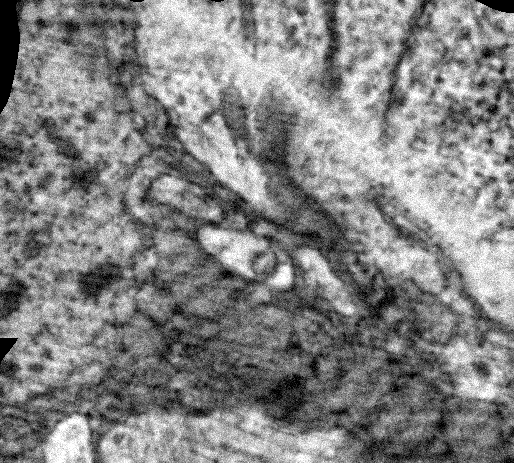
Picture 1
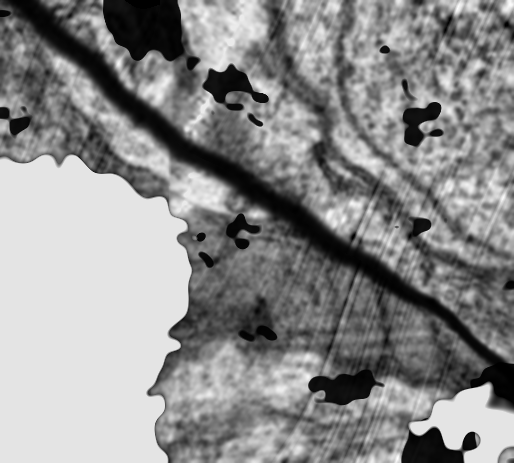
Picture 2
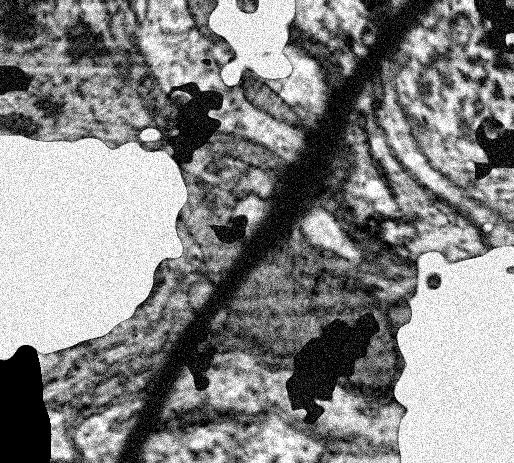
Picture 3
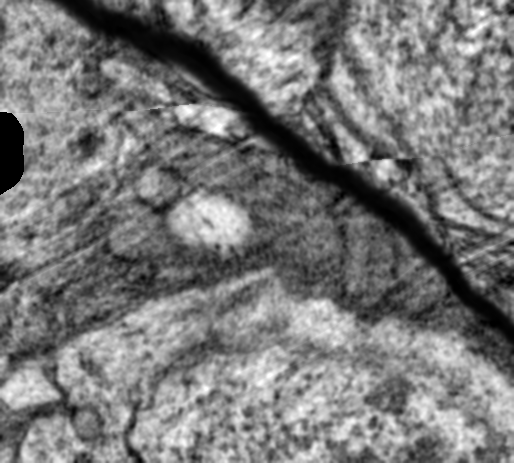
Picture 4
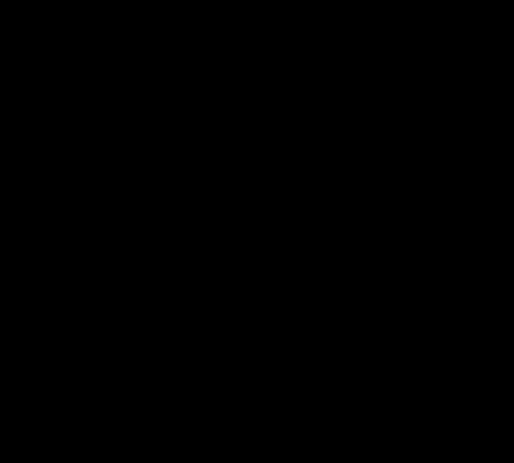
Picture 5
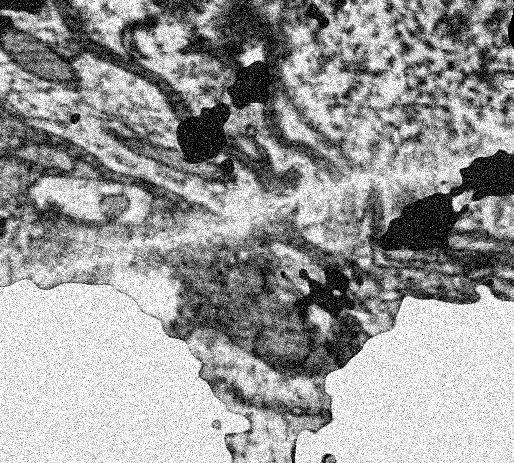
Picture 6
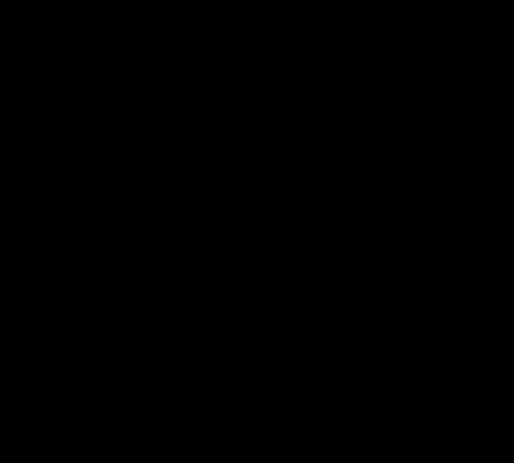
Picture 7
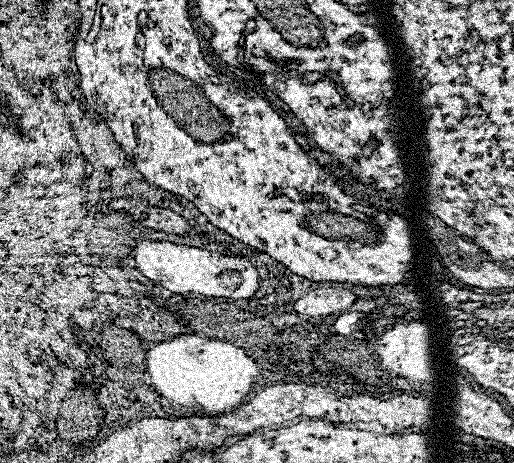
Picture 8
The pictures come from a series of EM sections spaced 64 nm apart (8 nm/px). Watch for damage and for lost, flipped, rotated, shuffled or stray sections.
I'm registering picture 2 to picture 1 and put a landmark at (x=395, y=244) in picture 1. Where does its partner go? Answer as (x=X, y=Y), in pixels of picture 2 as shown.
(x=335, y=198)

